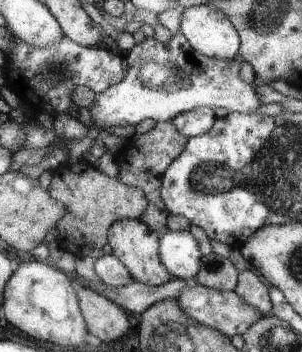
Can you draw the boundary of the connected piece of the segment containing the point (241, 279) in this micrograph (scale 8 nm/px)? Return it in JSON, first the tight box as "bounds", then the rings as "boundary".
{"bounds":[234,269,272,315],"boundary":[[[252,269],[240,272],[234,291],[247,303],[263,312],[264,315],[271,315],[272,302],[270,301],[268,288],[266,288],[262,279],[260,280],[259,276],[252,272]]]}

